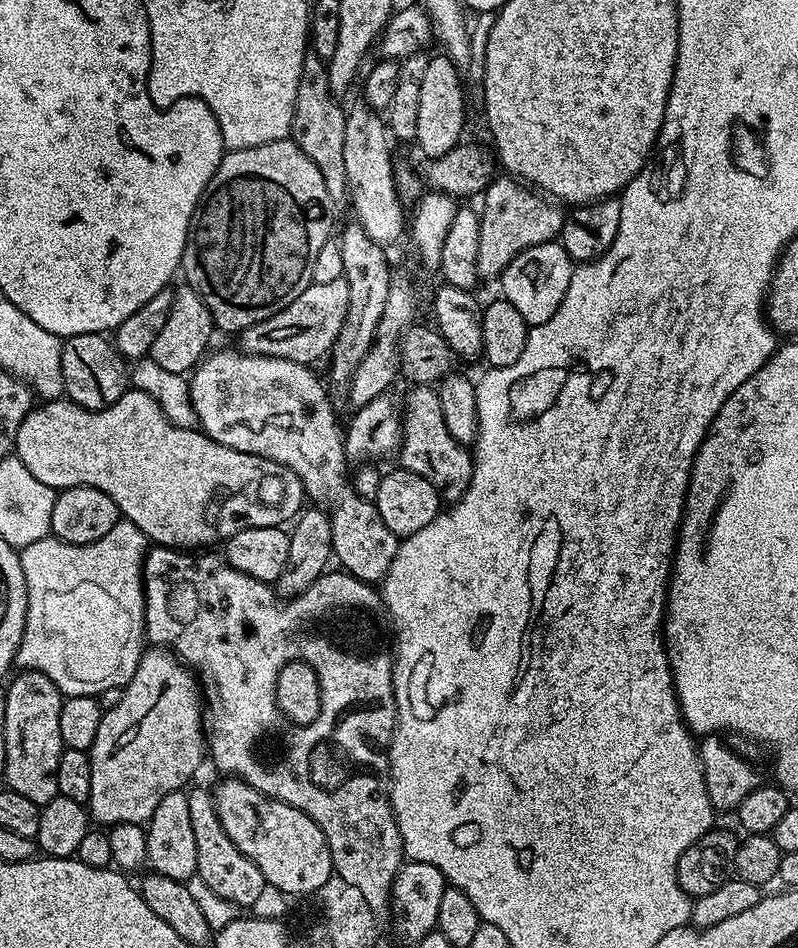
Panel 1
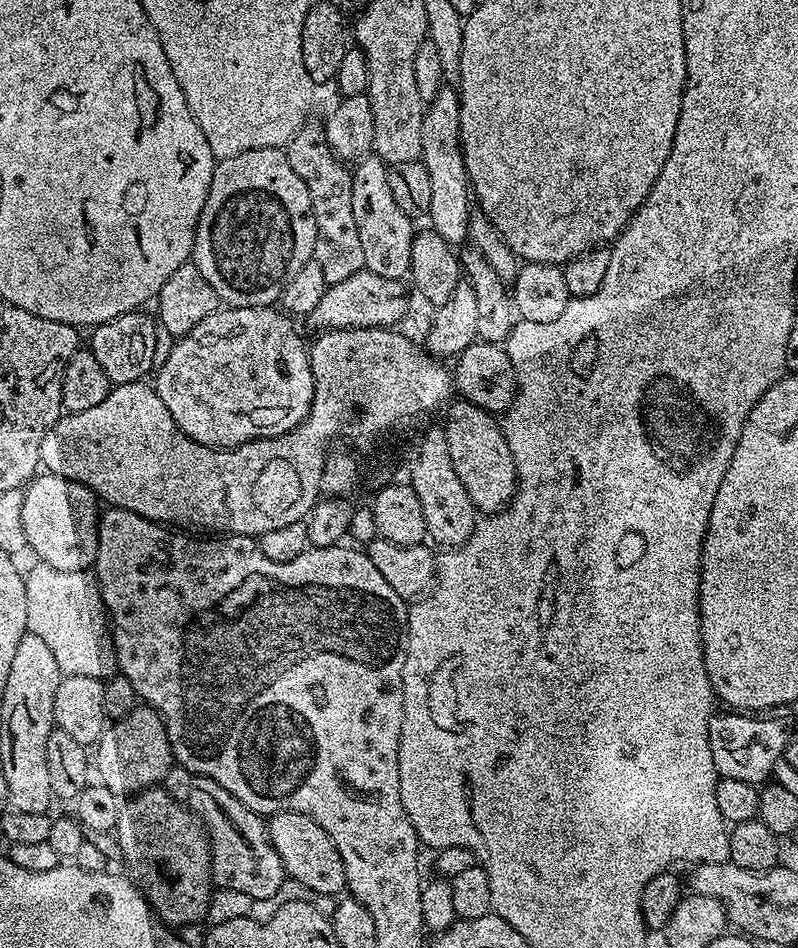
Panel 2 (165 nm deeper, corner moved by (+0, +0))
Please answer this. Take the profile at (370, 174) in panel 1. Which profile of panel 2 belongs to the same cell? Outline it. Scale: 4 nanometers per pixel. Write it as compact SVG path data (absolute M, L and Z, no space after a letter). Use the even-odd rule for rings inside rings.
M369 154L352 168L354 186L354 223L358 225L358 235L362 241L364 267L382 278L404 280L412 271L410 250L414 235L414 222L394 202L390 191L389 165L374 154Z

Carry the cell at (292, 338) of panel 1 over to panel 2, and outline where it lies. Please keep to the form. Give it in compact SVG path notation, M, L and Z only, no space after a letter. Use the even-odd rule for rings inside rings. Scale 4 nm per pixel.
M362 271L358 274L350 274L343 282L330 284L322 294L318 306L310 310L306 318L306 324L313 328L313 333L319 334L327 332L334 328L390 328L395 329L396 324L408 312L408 288L409 285L404 280L395 280L394 278L382 278L378 274L370 271Z

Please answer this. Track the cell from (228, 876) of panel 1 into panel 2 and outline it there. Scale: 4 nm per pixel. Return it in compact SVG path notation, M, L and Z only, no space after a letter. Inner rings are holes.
M193 776L186 801L193 816L200 821L208 838L208 853L212 855L212 883L217 889L248 894L254 900L274 898L284 885L286 873L278 850L268 837L265 817L250 810L230 790L218 786L214 778Z

